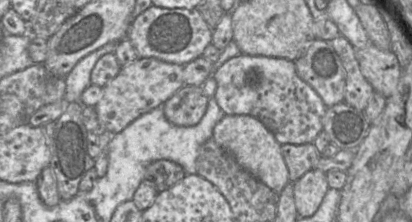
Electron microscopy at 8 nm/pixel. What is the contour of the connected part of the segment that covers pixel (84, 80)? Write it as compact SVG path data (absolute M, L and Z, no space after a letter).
M109 42L76 63L73 69L65 76L66 92L64 101L66 103L80 101L83 91L91 85L91 71L97 60L107 53L114 53L117 43Z

